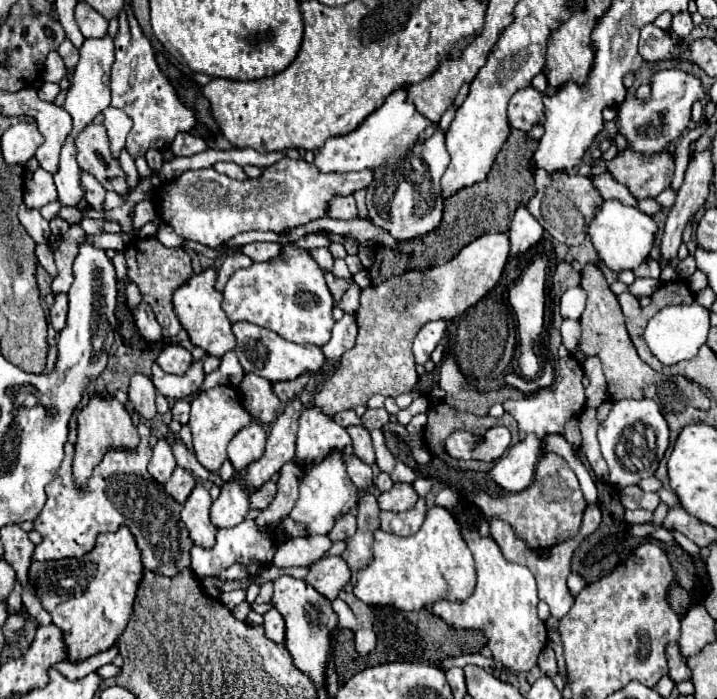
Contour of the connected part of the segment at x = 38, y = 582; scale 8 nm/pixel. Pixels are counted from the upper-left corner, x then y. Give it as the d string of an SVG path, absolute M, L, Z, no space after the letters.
M122 526L116 534L100 534L92 552L82 558L32 562L28 568L28 584L32 582L36 598L52 614L54 626L62 630L70 662L76 664L116 644L130 620L142 574L144 566L136 540Z

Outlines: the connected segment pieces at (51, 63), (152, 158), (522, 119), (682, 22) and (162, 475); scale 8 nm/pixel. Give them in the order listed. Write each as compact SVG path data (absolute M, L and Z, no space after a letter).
M54 50L48 54L46 62L44 62L44 74L42 74L44 82L60 82L62 78L66 78L66 66L60 58L60 54Z
M148 150L146 152L146 162L148 162L148 166L152 168L152 170L160 170L162 168L162 164L164 164L164 158L162 158L162 152L160 150Z
M532 86L518 90L510 104L508 104L508 124L514 130L528 132L534 124L542 124L544 106L542 106L542 92L534 90Z
M682 12L682 14L674 16L674 34L678 38L686 38L692 32L692 28L694 28L694 24L690 18L690 12Z
M158 440L158 444L154 446L154 454L152 454L152 460L148 464L148 472L160 482L160 484L166 484L168 478L172 476L176 468L176 460L174 460L174 454L172 454L172 448L166 440Z

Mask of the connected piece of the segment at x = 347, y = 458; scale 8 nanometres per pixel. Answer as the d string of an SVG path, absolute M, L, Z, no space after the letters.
M344 454L344 462L348 466L348 474L352 482L360 488L360 492L370 492L374 486L374 474L368 464L364 464L360 458L354 454Z

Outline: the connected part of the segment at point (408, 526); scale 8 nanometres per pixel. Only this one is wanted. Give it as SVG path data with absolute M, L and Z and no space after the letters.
M420 498L418 504L414 506L414 510L382 512L380 522L382 522L384 532L396 534L396 536L410 536L410 534L416 534L420 530L424 516L426 516L426 506L424 506L424 498Z

